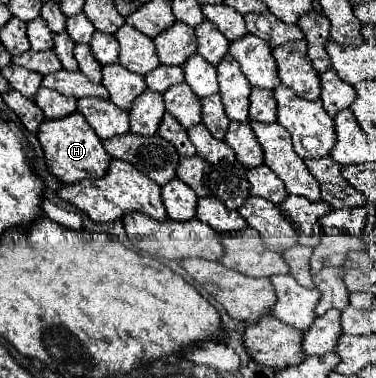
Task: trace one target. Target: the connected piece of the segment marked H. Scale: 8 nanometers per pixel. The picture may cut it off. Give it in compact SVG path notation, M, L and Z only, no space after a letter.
M75 111L63 119L45 119L37 131L37 137L43 145L45 159L53 175L63 179L65 183L79 183L83 179L99 179L107 171L111 161L109 153L105 153L101 139L85 121L85 117Z

